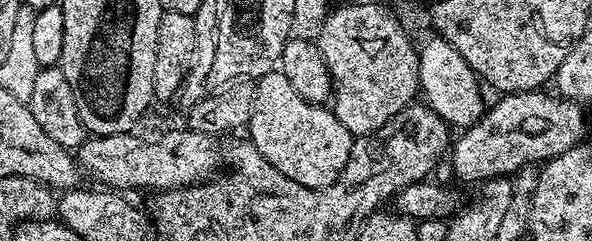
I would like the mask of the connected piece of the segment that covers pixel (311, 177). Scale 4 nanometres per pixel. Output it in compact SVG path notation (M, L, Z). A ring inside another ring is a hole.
M278 68L269 70L267 74L262 75L254 82L254 103L248 123L249 130L249 141L253 142L258 151L262 153L264 160L268 160L268 164L272 164L272 168L285 170L286 174L293 178L298 178L301 173L296 167L288 164L293 160L294 154L302 154L306 150L306 154L299 156L298 162L302 165L303 175L301 174L301 177L306 186L313 190L323 190L336 181L342 169L348 164L348 156L352 152L355 140L355 135L350 134L348 128L344 128L344 124L340 124L340 120L335 116L333 109L317 102L304 100L304 96L300 96L300 92L296 92L296 88L292 88L292 84L288 84L288 76L284 76L281 69ZM294 133L310 133L310 143L305 146L302 142L286 142L286 138L292 137Z

